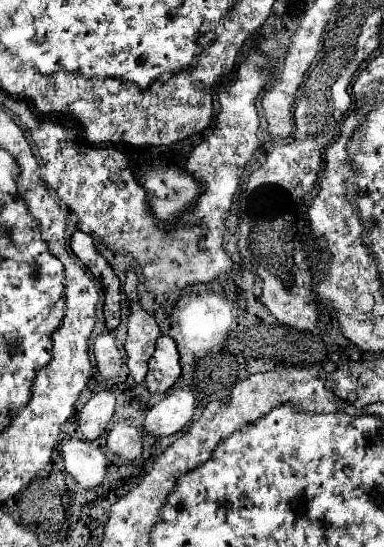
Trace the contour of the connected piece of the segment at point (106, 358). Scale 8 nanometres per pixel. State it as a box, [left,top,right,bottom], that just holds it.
[92,332,122,378]

